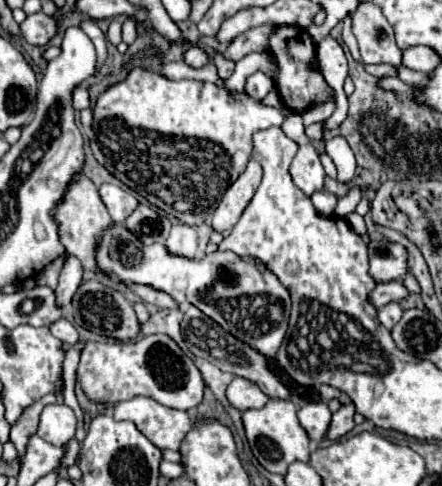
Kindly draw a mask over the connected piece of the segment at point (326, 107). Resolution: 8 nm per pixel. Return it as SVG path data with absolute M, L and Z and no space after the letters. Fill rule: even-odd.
M334 97L326 99L324 103L318 103L318 105L310 107L310 109L306 109L306 111L302 113L304 125L308 127L308 125L312 125L312 123L318 123L318 121L328 119L328 117L332 115L332 111L334 111L334 109L336 109L336 105L334 105Z

